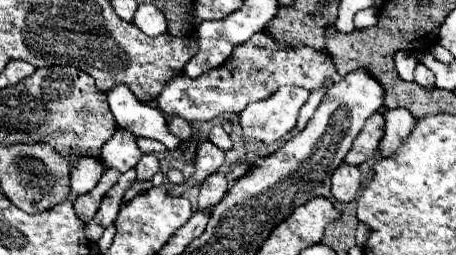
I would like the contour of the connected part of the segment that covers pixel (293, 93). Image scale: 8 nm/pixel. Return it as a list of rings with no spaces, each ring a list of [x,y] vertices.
[[[284,87],[268,99],[250,103],[240,113],[244,139],[256,139],[266,145],[280,141],[296,127],[298,113],[308,99],[308,91],[300,87]]]

